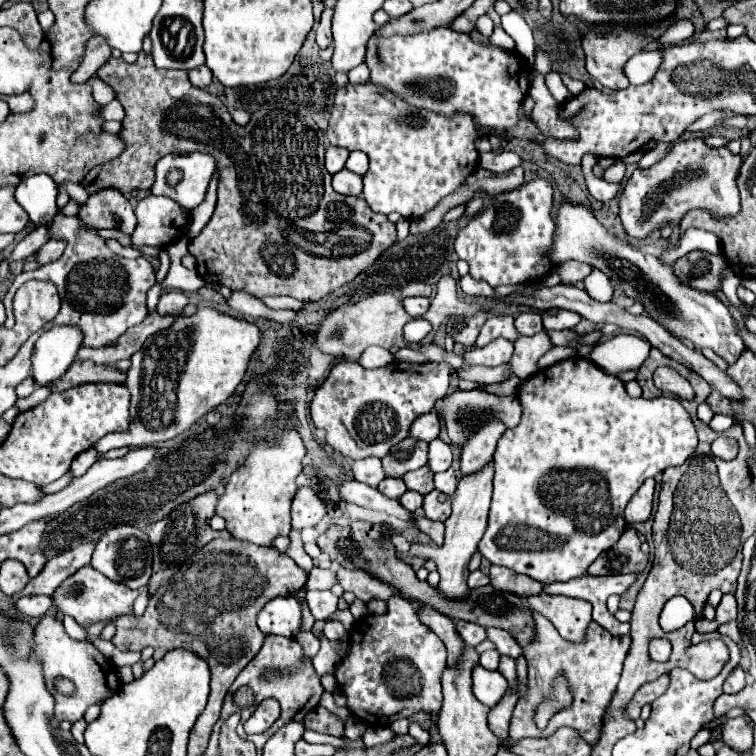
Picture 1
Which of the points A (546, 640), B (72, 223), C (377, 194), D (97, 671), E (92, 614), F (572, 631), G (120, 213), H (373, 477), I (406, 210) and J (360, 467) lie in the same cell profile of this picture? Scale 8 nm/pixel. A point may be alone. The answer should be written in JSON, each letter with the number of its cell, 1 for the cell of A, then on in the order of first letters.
{"A":1,"B":2,"C":3,"D":4,"E":5,"F":6,"G":7,"H":8,"I":3,"J":8}

